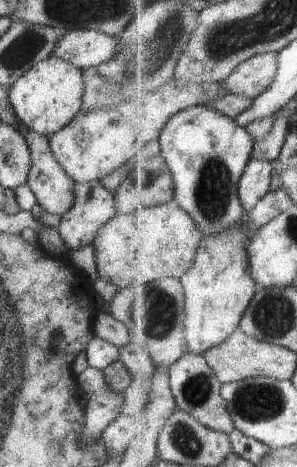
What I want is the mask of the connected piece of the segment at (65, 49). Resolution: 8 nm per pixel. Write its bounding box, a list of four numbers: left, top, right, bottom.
[52,29,119,71]

